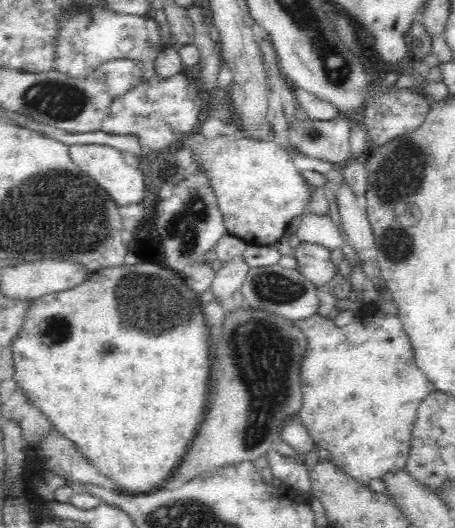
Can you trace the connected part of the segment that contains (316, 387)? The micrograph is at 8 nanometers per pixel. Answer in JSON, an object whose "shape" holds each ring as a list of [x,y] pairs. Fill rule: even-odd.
{"shape":[[[383,279],[377,283],[376,294],[373,303],[365,304],[362,313],[354,316],[353,321],[344,327],[338,327],[334,320],[318,314],[296,321],[305,331],[309,346],[309,353],[302,363],[303,399],[298,418],[308,430],[313,443],[330,452],[328,460],[342,466],[348,474],[364,484],[372,479],[382,479],[386,473],[405,471],[418,407],[436,391],[431,381],[415,366],[410,340],[404,334],[396,302]]]}

